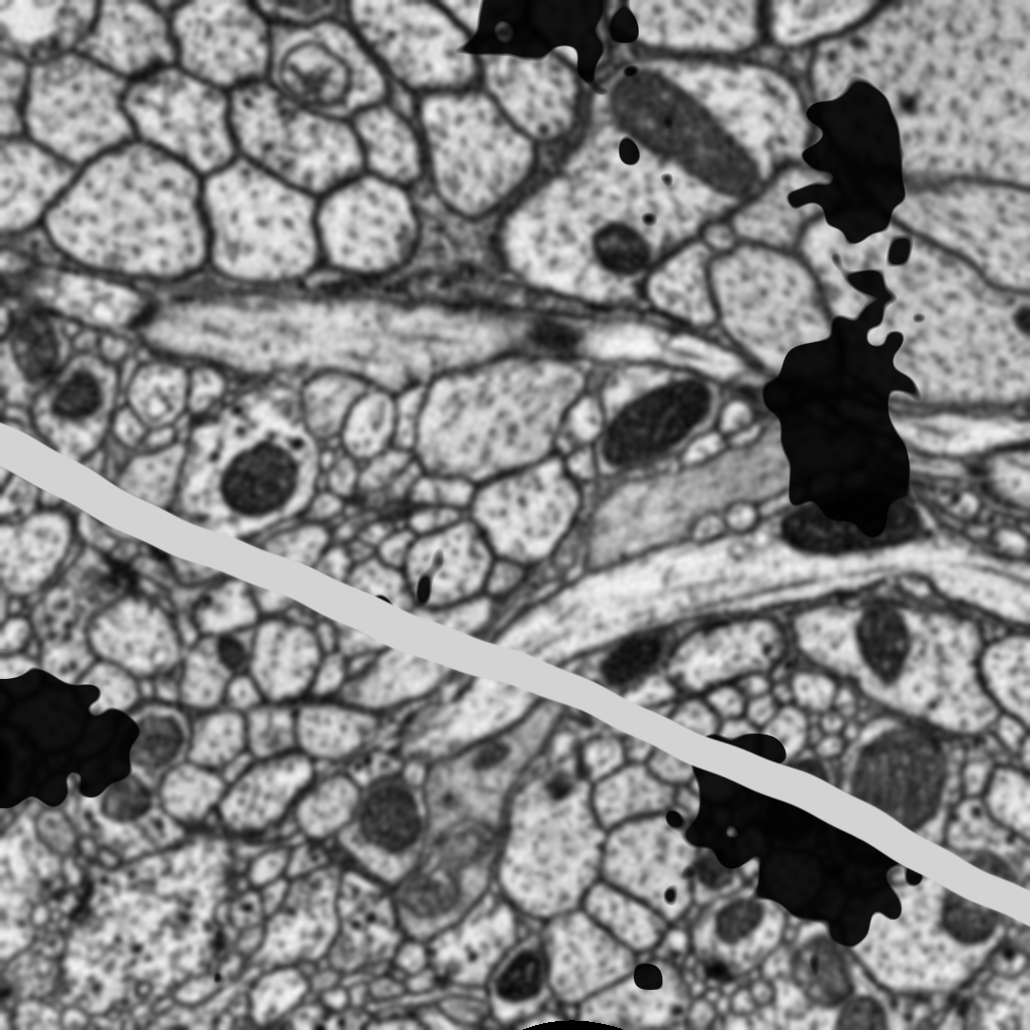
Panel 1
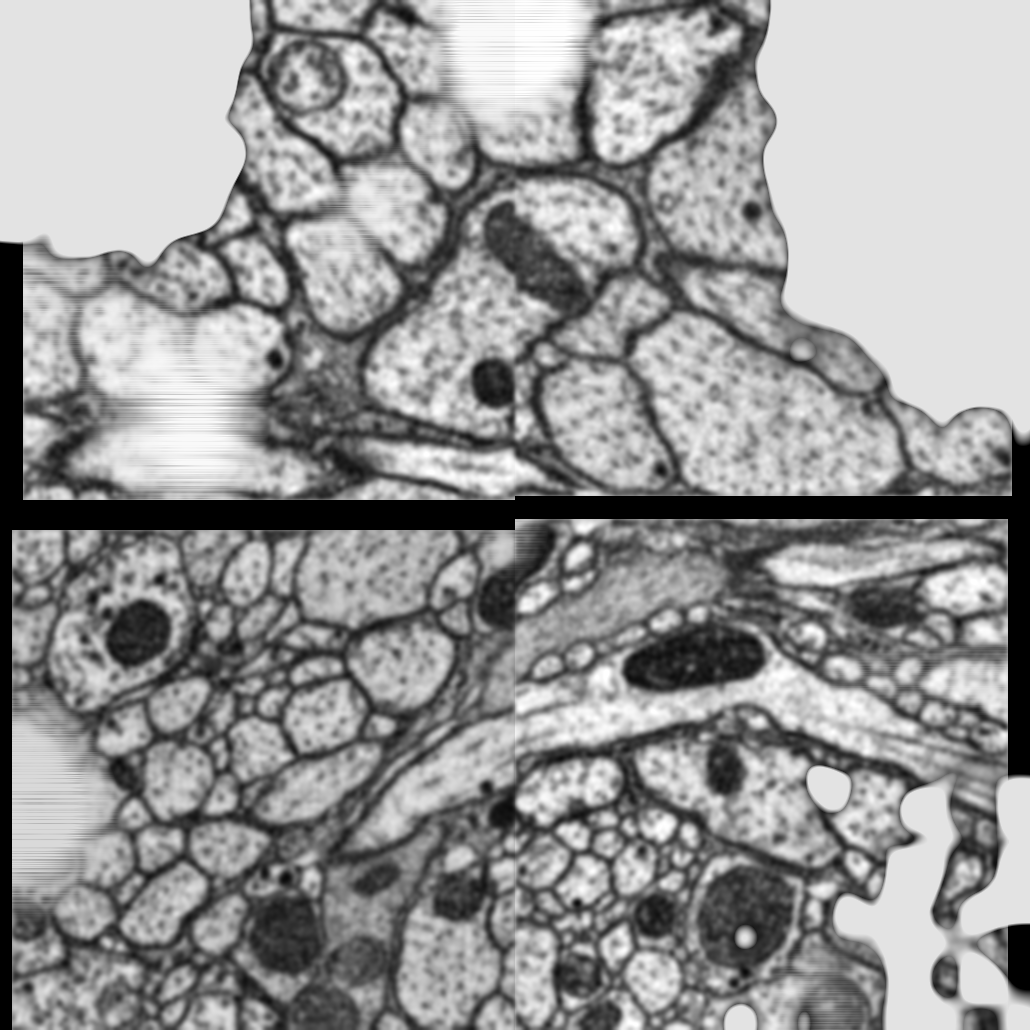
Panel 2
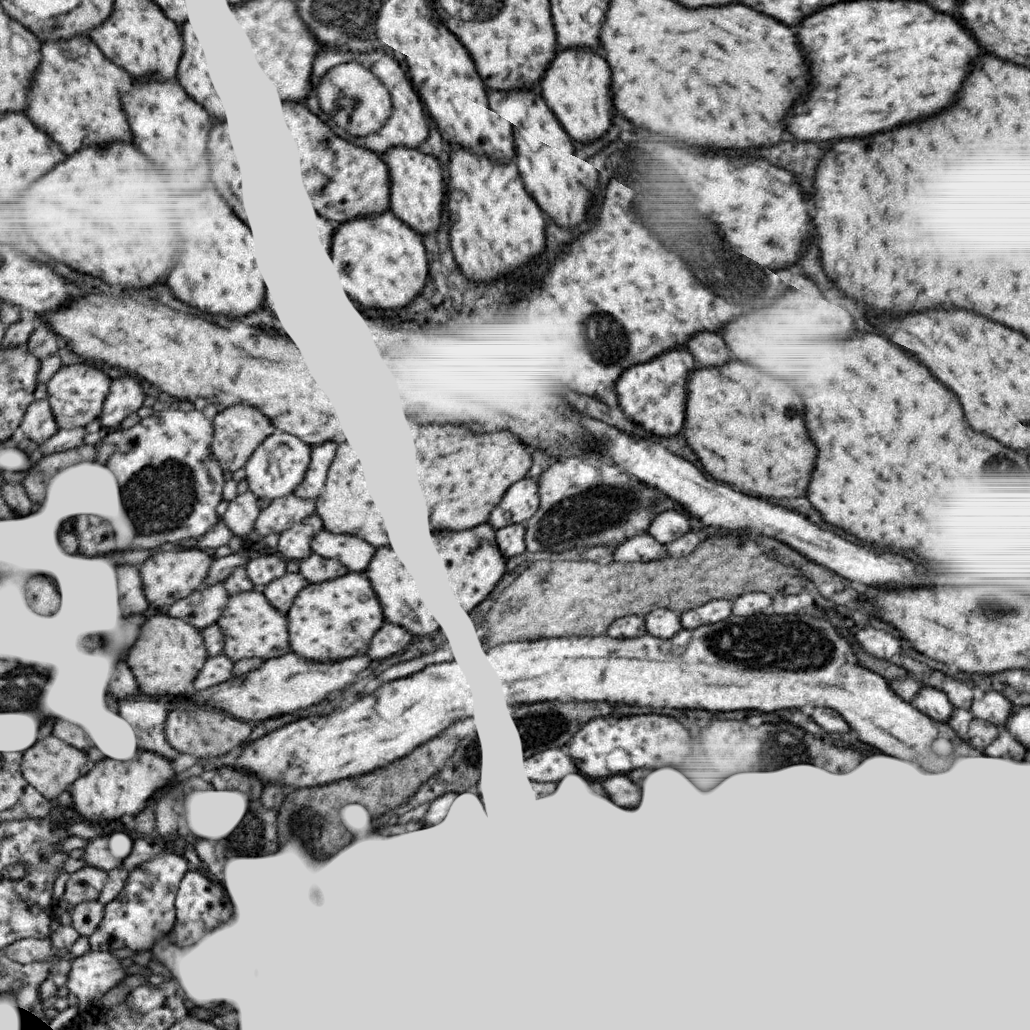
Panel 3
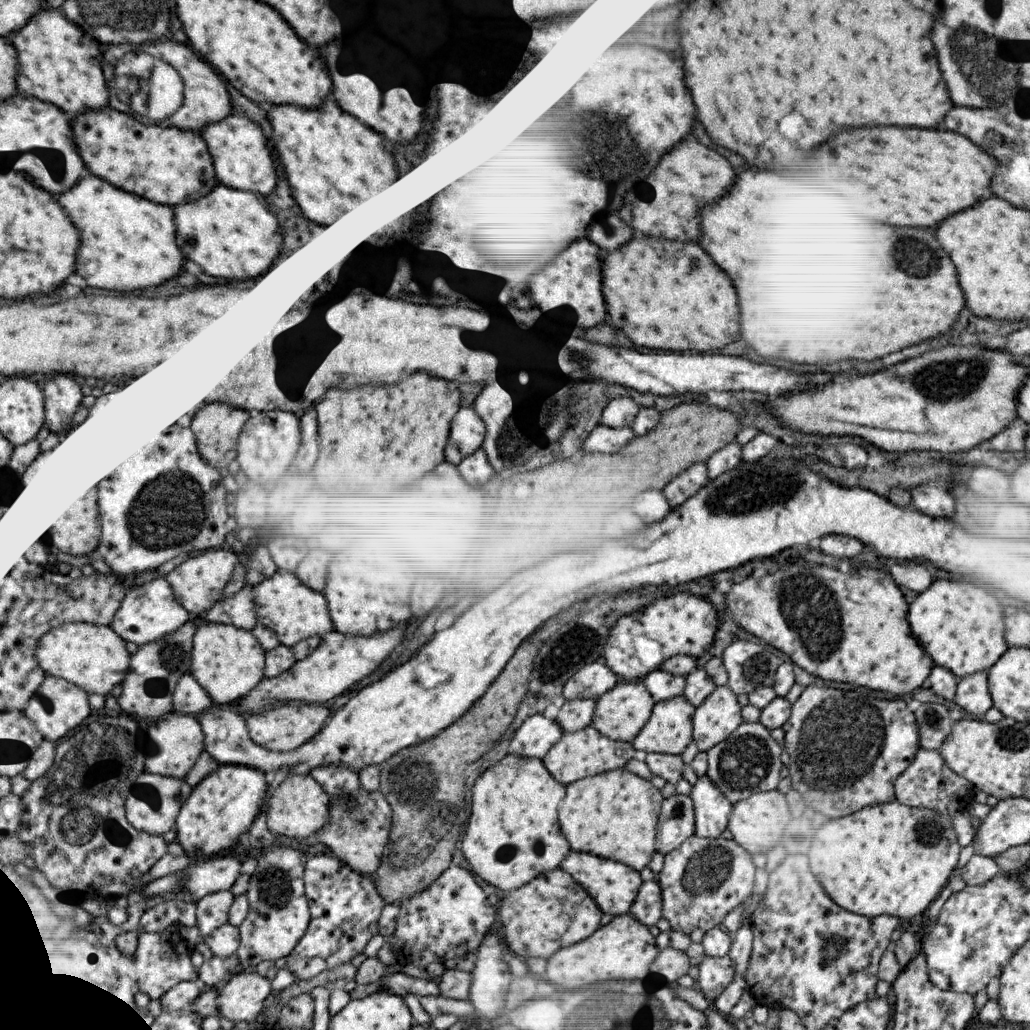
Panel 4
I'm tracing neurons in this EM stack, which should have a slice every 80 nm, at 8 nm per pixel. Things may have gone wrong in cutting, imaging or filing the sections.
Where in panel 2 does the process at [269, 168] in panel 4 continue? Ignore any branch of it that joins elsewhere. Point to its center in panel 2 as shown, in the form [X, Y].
[260, 279]

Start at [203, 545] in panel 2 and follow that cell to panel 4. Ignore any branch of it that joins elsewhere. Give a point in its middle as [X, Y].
[217, 427]

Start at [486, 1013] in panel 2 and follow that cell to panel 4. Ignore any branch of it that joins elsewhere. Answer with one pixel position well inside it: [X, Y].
[613, 886]

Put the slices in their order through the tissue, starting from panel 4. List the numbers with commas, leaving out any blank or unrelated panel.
4, 3, 1, 2

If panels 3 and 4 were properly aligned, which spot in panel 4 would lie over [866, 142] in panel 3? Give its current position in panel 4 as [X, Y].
[700, 0]

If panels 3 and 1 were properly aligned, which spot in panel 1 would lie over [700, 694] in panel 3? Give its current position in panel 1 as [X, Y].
[790, 587]

